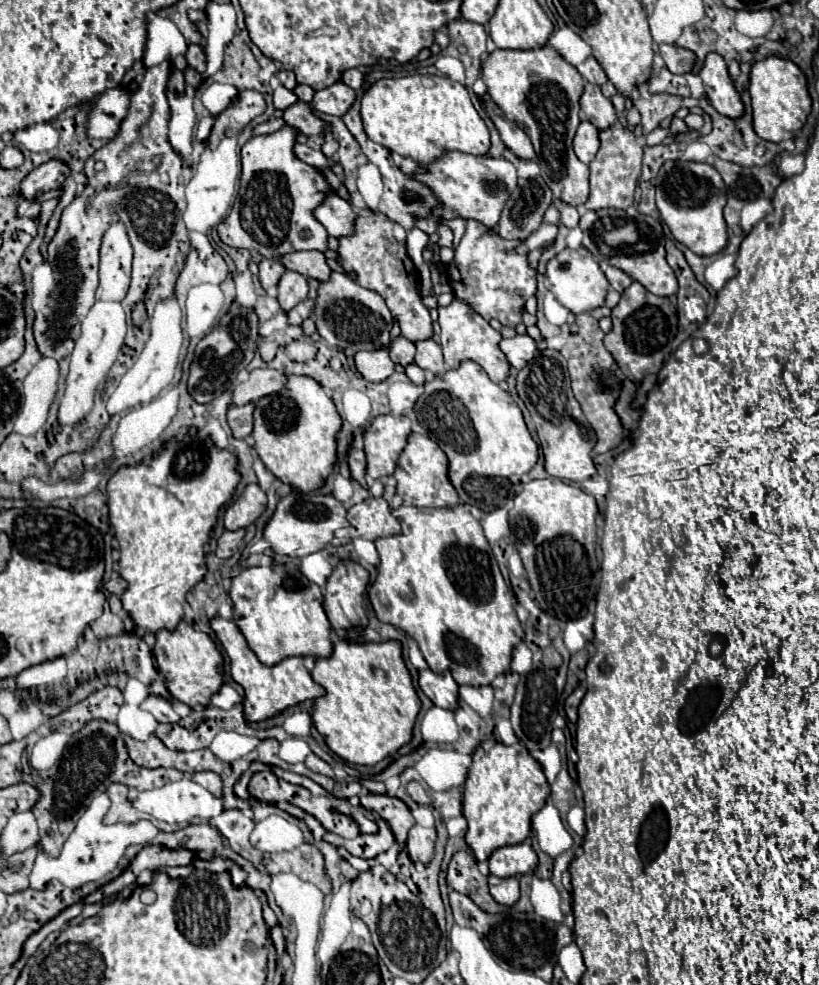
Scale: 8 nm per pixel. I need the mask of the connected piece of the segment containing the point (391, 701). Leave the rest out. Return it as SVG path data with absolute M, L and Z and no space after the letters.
M338 639L334 641L330 657L316 659L312 677L326 689L326 693L314 701L312 721L318 733L324 737L326 745L344 761L358 765L374 765L384 757L396 753L404 743L412 739L412 727L420 711L420 699L412 687L410 673L402 661L400 641L352 643L346 639Z

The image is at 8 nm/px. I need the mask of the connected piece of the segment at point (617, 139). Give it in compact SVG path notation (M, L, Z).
M616 123L608 131L600 131L600 149L590 163L590 199L586 209L628 209L634 201L634 191L642 173L642 147L634 133Z

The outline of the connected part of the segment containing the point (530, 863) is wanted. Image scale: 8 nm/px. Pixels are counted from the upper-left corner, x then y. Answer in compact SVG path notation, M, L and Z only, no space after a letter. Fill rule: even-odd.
M528 843L500 847L488 859L490 873L498 877L512 877L512 875L520 877L522 873L534 871L536 863L538 863L538 857Z

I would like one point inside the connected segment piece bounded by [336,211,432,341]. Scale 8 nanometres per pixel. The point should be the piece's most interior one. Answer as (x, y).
(376, 253)

